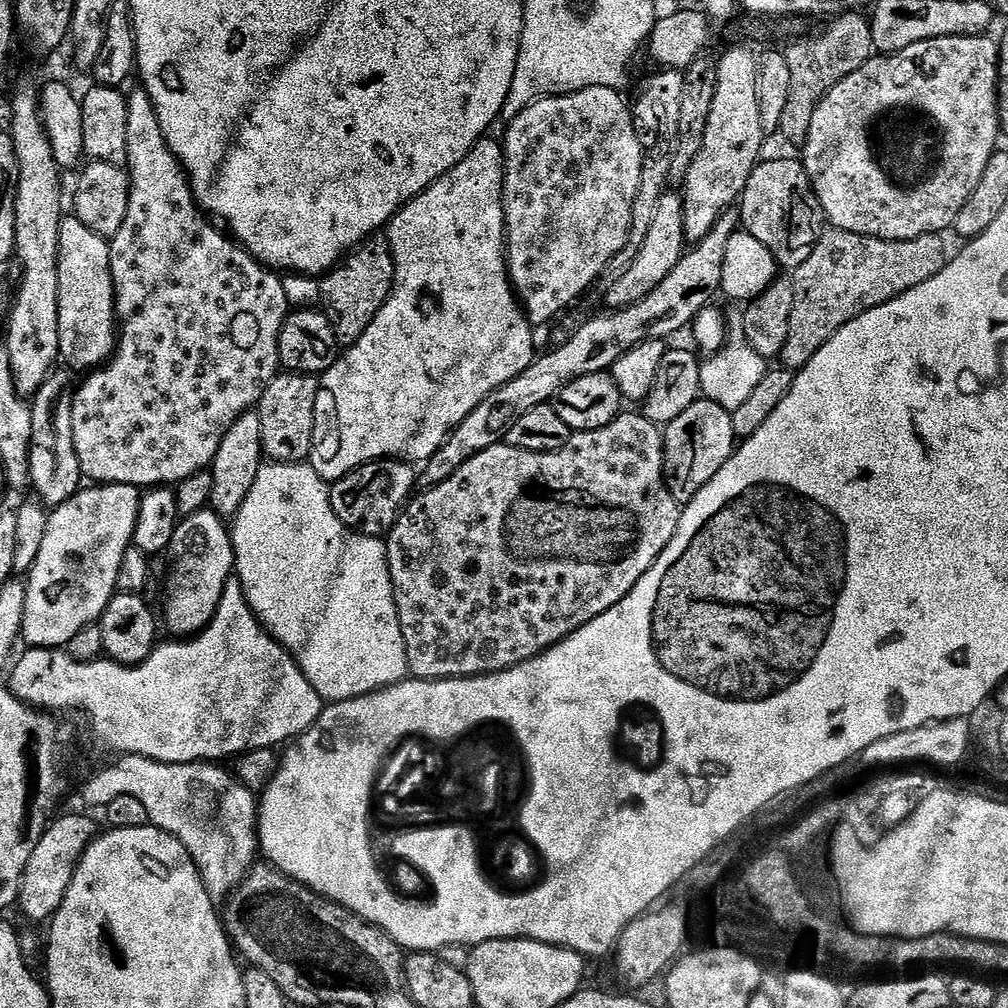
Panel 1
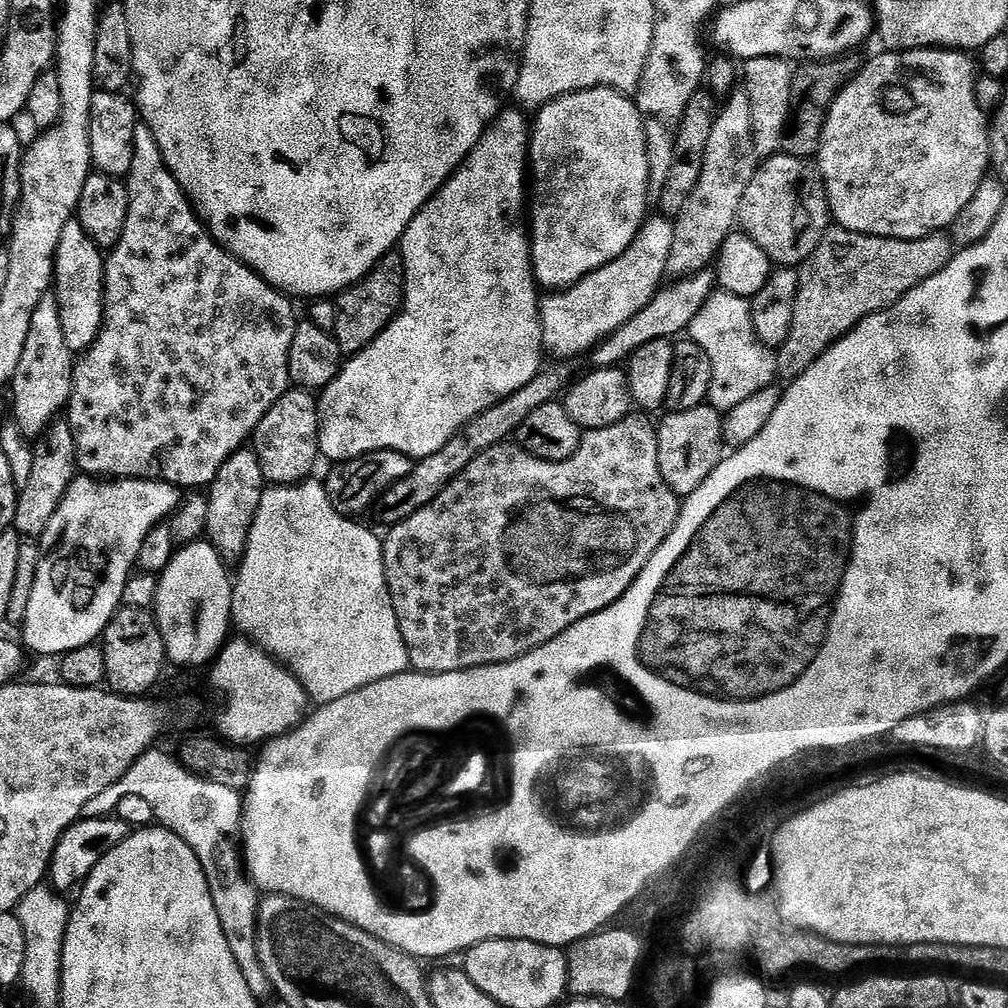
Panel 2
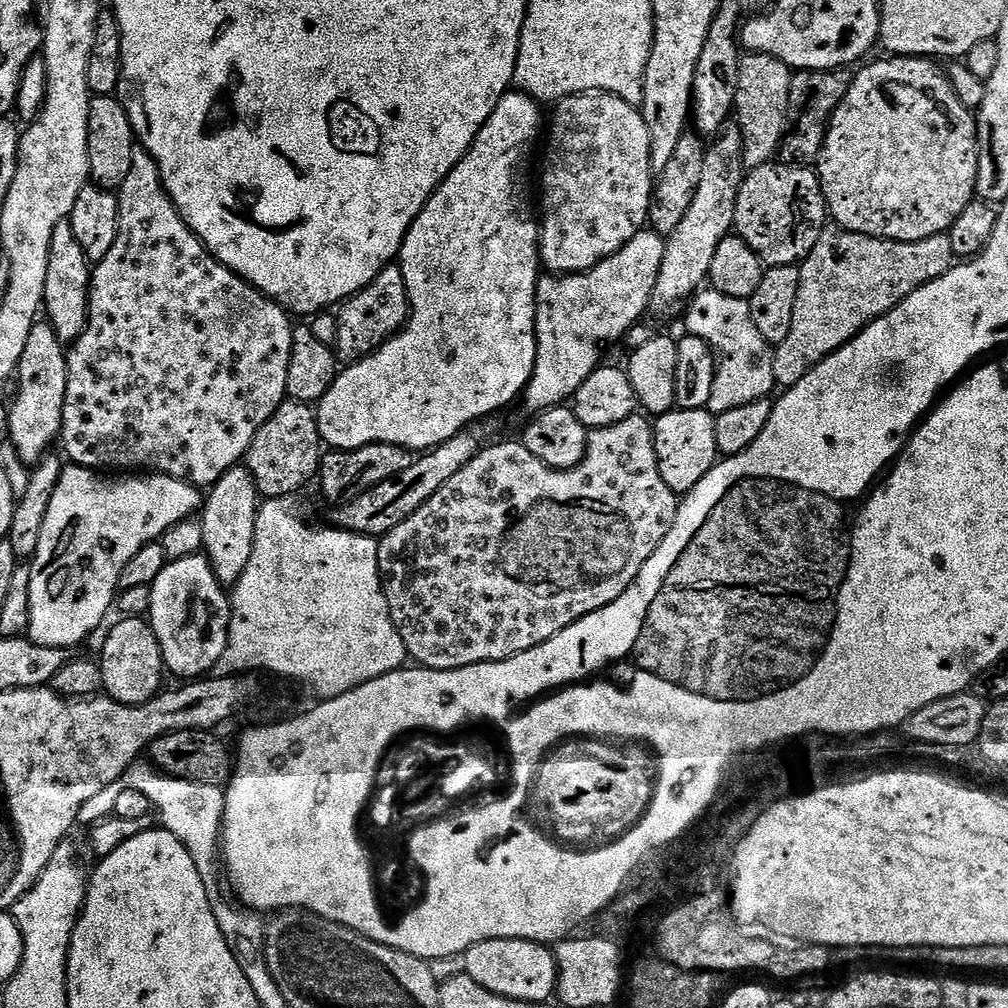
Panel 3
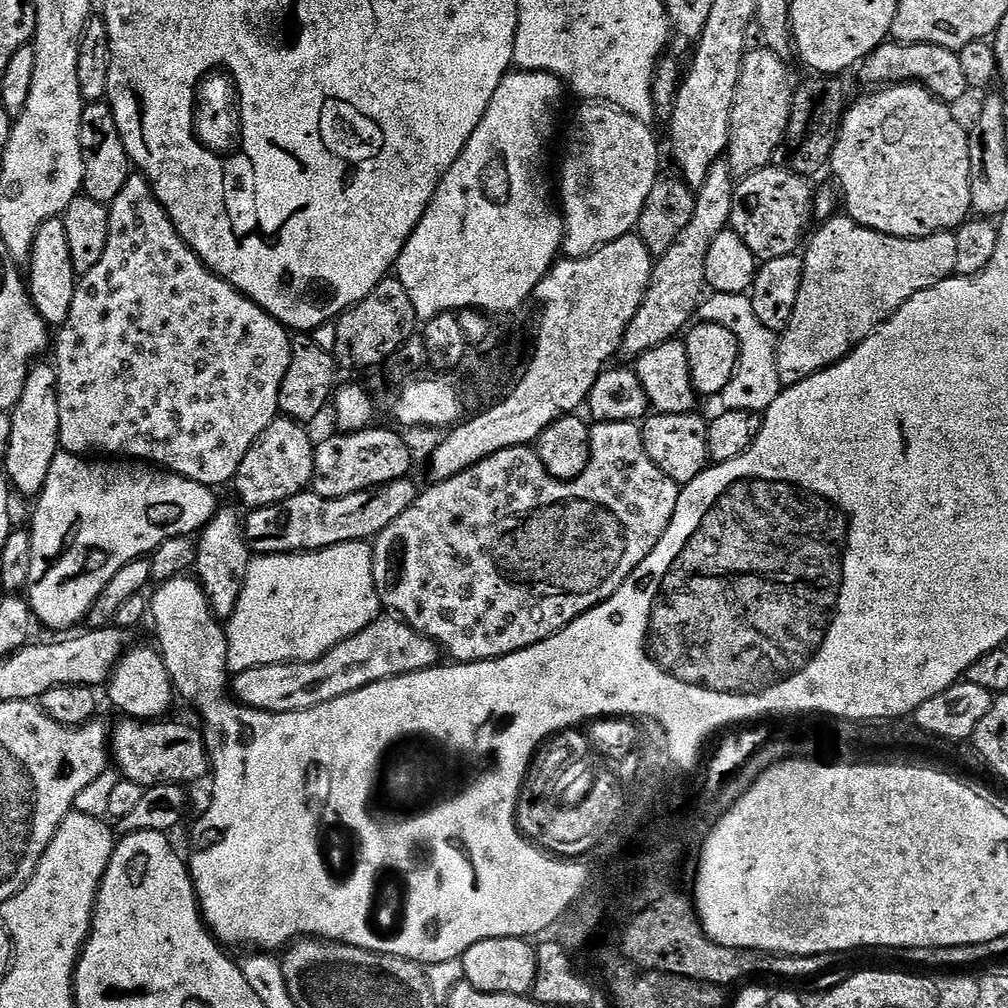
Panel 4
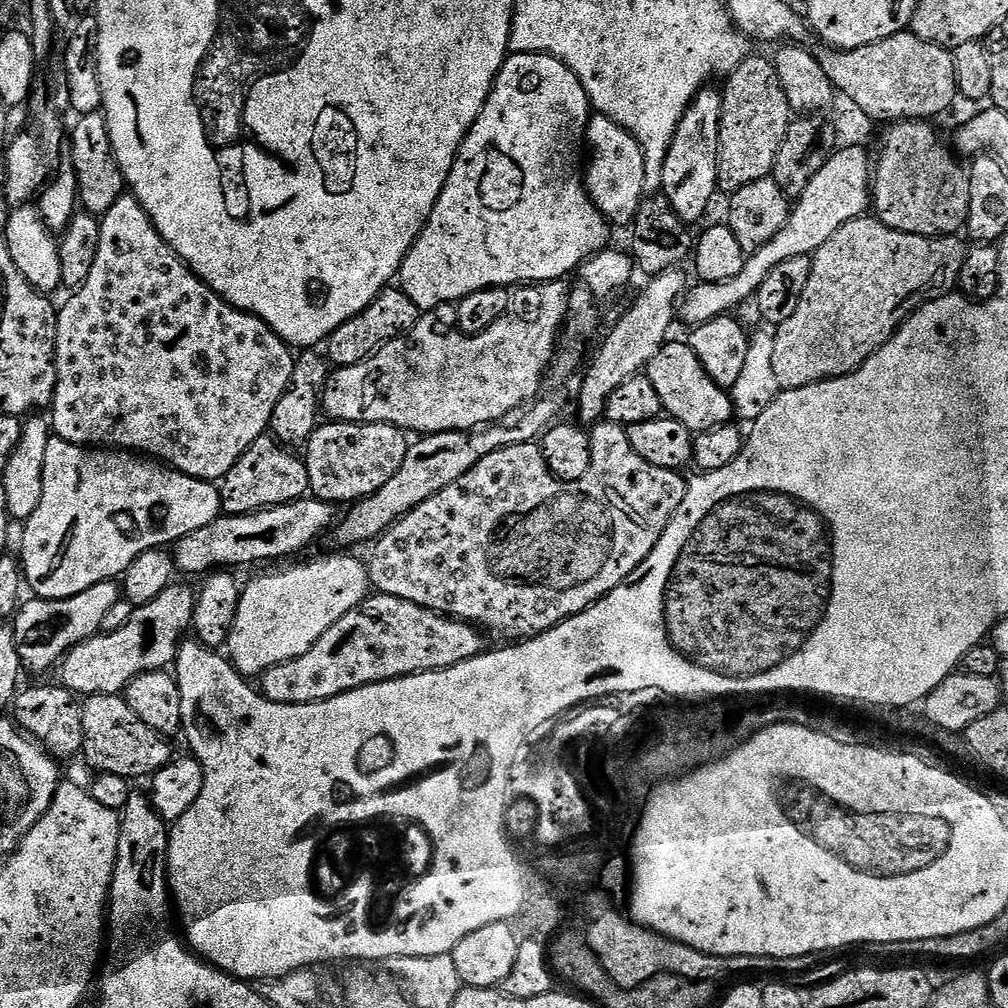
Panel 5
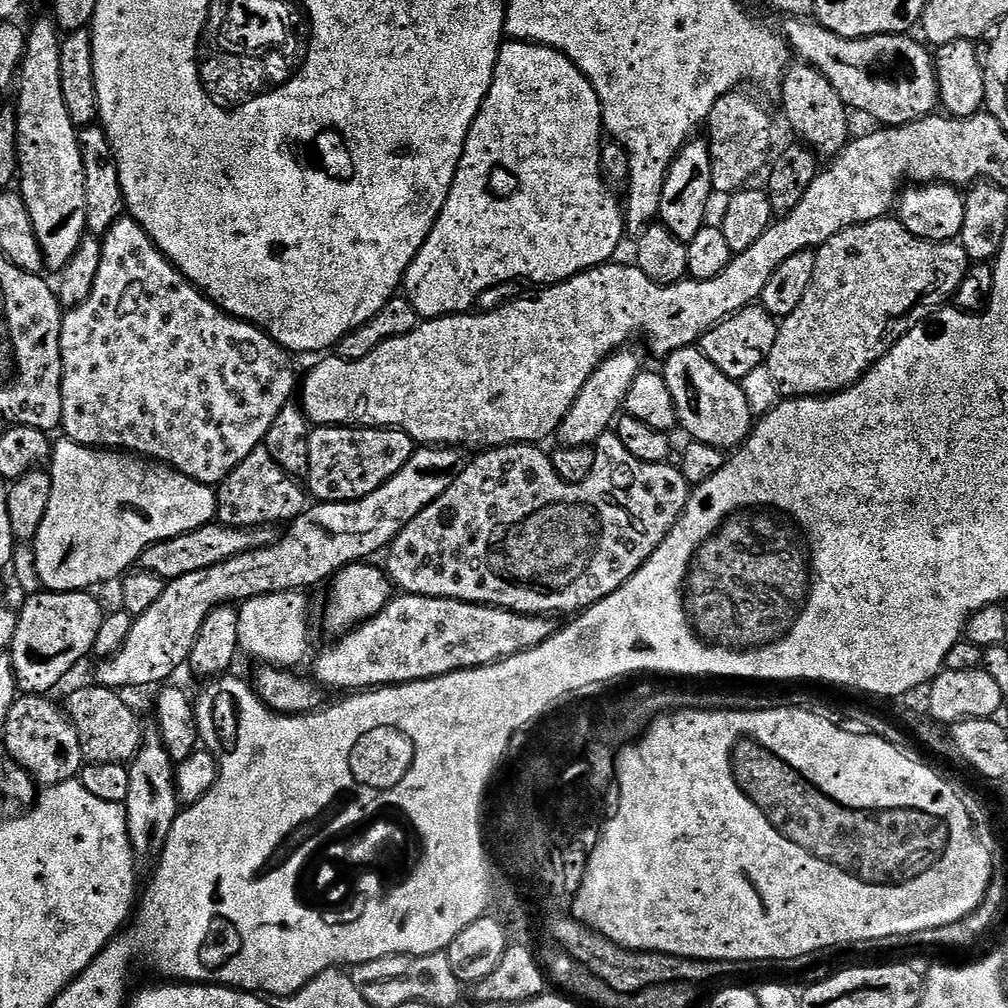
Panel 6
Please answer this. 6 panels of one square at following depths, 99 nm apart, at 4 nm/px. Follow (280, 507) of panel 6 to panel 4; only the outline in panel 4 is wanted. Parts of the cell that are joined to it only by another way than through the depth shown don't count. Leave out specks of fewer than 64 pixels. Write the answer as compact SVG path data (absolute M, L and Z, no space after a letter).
M277 418L262 430L260 437L250 446L246 458L242 458L242 466L238 466L234 487L240 495L240 500L248 504L249 509L265 508L271 504L282 502L286 498L294 498L294 494L305 491L312 483L314 474L314 462L316 461L316 444L312 436L307 432L305 425L299 420Z

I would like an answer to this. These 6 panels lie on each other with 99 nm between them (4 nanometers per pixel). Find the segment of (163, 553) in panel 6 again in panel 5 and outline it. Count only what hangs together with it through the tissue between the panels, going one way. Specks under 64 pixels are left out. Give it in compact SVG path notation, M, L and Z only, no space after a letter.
M305 498L282 506L262 508L247 516L221 514L214 522L186 534L174 545L176 567L181 573L196 576L199 572L224 570L228 564L260 564L263 560L280 560L283 556L296 556L308 548L324 531L337 523L337 509L327 500Z

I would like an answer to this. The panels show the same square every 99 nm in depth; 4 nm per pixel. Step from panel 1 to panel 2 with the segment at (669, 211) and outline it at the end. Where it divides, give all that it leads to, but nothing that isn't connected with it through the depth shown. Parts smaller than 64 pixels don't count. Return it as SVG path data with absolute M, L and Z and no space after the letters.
M664 214L649 215L634 242L630 242L621 256L586 274L586 278L578 281L573 288L545 295L540 301L540 324L544 327L545 349L556 356L587 353L604 337L630 322L630 318L645 308L665 283L670 246L674 246L673 221Z

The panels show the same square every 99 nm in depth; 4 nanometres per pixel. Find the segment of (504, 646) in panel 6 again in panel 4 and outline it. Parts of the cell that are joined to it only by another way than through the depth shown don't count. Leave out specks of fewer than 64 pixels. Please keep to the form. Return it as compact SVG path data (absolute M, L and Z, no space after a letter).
M399 618L384 619L376 619L373 624L366 626L358 634L346 638L317 660L311 660L305 664L254 666L235 673L230 680L231 695L239 703L245 704L247 708L257 708L263 712L301 712L302 710L317 708L351 692L357 692L358 689L370 686L379 680L389 680L395 676L405 676L411 672L424 672L426 669L435 668L441 663L442 649L436 641L428 636L423 636L422 633L414 630Z

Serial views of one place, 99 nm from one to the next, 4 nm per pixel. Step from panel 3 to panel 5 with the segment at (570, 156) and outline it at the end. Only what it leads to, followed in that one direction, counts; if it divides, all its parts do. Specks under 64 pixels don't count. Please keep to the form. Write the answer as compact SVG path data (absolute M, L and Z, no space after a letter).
M596 114L588 121L586 144L592 147L592 161L586 164L586 187L588 196L596 203L596 209L604 215L604 219L613 225L631 225L635 220L640 204L646 198L644 187L646 186L646 158L642 146L627 132L618 122L610 118Z

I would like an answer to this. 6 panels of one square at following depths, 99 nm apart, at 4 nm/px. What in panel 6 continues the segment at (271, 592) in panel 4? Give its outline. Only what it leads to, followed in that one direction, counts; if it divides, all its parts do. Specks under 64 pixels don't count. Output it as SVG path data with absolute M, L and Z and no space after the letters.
M303 591L275 592L243 601L238 611L240 647L268 666L292 668L308 652L308 600Z

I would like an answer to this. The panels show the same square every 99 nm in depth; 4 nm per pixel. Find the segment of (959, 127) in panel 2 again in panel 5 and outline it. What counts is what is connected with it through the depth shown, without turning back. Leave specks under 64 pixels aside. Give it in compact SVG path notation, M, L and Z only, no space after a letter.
M922 120L892 122L887 125L880 140L880 161L874 164L872 177L872 200L874 215L886 226L902 230L906 234L919 236L951 236L959 233L967 225L970 210L969 173L955 160L953 149L940 141L931 123Z

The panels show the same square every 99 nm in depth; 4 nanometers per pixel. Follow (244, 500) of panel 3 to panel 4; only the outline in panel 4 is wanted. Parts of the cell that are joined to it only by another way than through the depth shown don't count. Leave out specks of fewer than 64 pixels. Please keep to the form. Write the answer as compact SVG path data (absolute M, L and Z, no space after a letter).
M221 507L212 515L212 520L198 536L196 545L198 558L194 569L195 579L204 587L212 611L217 617L227 618L236 609L238 598L244 589L250 562L254 559L253 549L244 537L244 520L232 508Z

